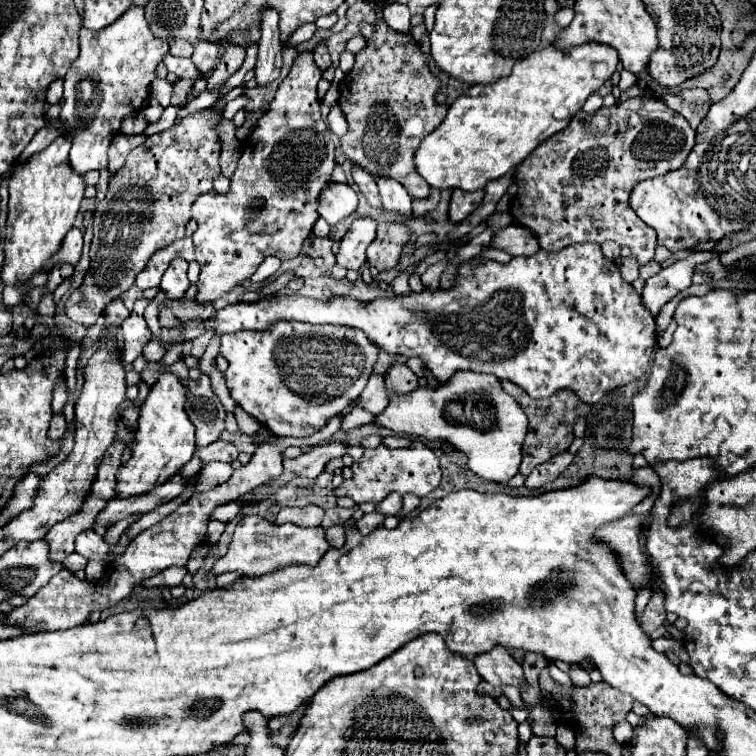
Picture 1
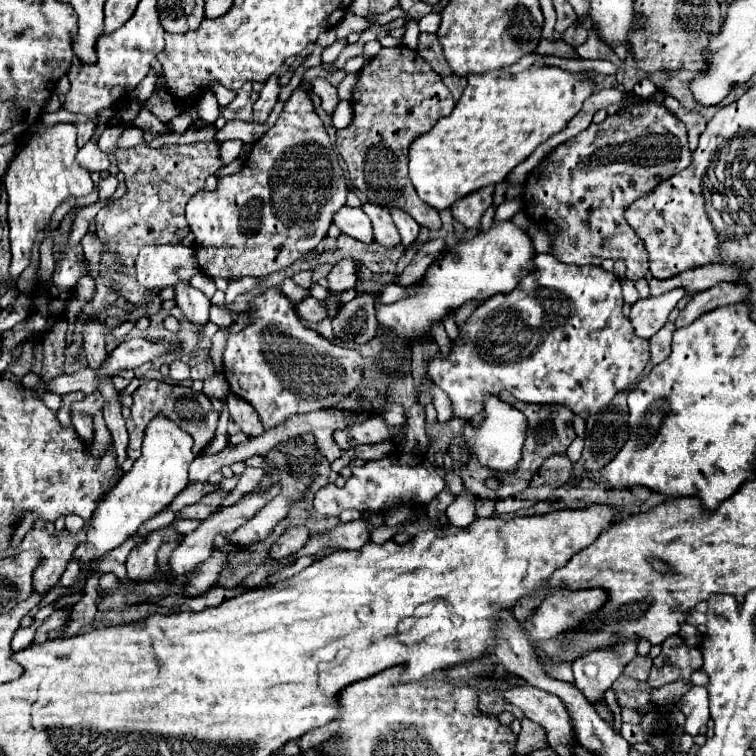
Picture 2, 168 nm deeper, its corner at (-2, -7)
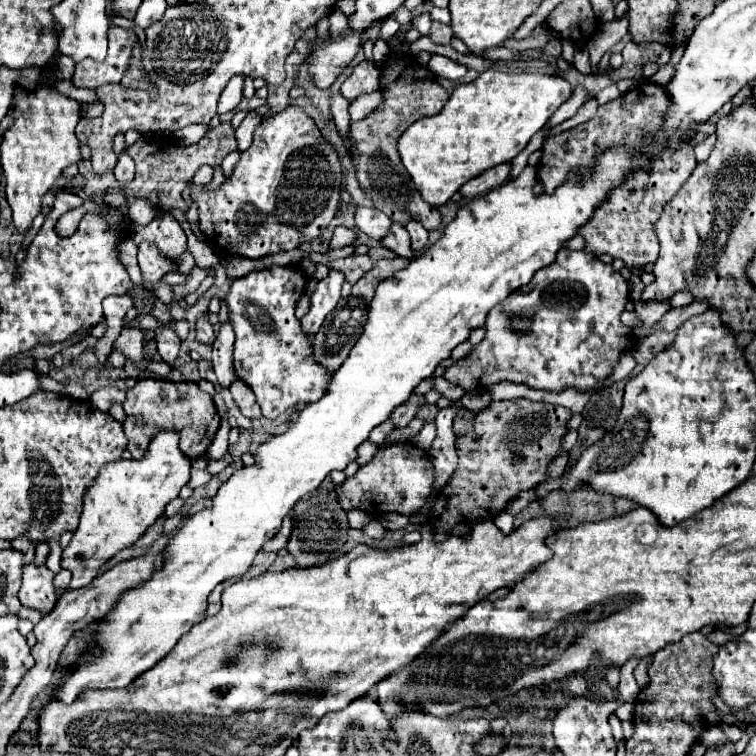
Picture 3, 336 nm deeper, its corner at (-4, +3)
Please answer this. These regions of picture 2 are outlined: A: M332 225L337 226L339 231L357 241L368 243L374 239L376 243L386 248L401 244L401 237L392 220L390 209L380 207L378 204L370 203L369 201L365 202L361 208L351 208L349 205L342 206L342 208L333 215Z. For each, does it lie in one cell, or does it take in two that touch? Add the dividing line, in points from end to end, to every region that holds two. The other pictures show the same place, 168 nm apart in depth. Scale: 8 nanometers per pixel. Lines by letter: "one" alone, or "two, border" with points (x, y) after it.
A: two, border (362, 207), (362, 211), (370, 220), (374, 238)

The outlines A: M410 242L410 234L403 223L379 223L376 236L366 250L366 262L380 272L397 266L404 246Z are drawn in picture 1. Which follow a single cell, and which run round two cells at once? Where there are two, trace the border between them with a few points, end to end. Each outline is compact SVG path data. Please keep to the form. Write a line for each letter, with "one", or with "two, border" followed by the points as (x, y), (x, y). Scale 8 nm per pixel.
A: one

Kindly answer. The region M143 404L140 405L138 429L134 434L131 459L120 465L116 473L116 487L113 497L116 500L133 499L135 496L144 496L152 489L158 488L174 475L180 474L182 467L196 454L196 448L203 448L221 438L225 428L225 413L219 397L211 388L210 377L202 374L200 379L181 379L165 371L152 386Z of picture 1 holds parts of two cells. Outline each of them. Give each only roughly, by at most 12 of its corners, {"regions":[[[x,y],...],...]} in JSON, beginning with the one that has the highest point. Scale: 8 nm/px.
{"regions":[[[165,371],[140,405],[116,500],[158,488],[196,454],[187,388]],[[210,377],[181,380],[196,448],[221,438],[225,413]]]}

